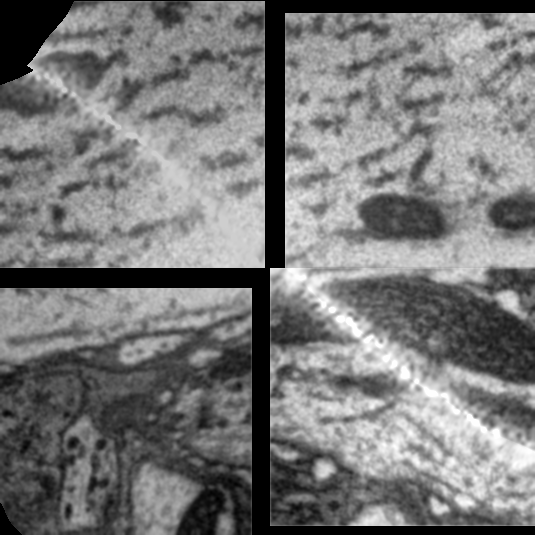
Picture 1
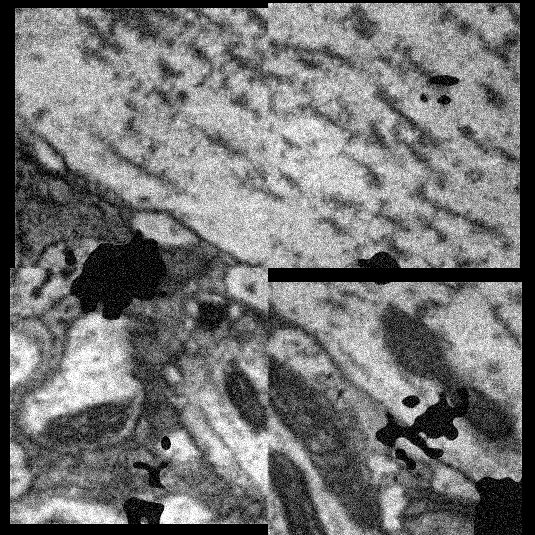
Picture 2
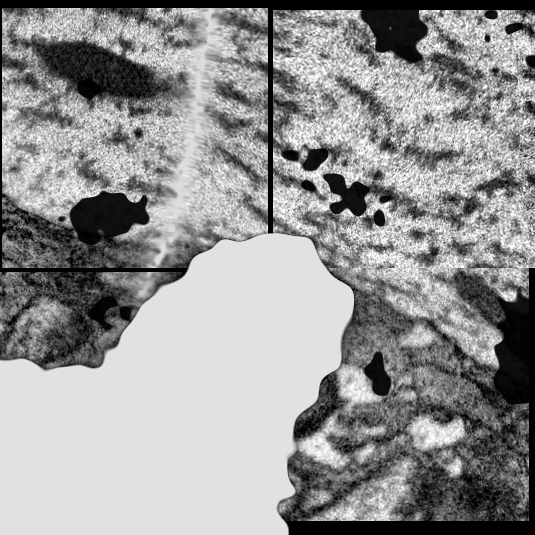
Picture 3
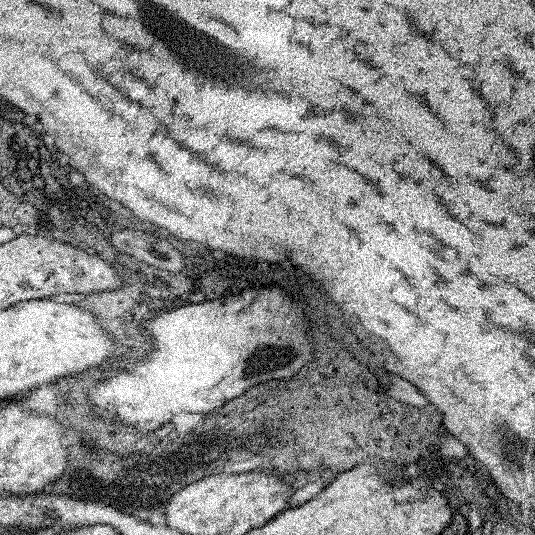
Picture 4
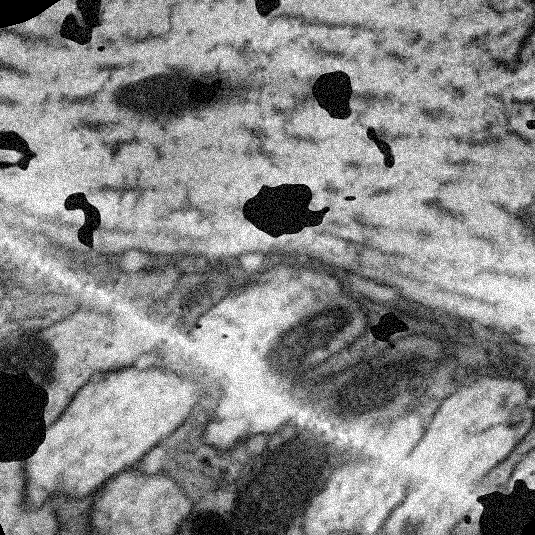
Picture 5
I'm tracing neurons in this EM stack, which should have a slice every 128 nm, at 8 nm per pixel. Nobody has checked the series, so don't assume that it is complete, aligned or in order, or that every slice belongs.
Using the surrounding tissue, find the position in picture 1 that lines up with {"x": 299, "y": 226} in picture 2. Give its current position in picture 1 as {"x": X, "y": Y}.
{"x": 259, "y": 203}

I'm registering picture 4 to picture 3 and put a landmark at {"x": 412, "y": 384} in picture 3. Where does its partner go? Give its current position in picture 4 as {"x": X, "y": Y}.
{"x": 369, "y": 427}

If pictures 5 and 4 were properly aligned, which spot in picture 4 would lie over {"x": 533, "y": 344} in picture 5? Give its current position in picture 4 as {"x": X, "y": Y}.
{"x": 473, "y": 439}

